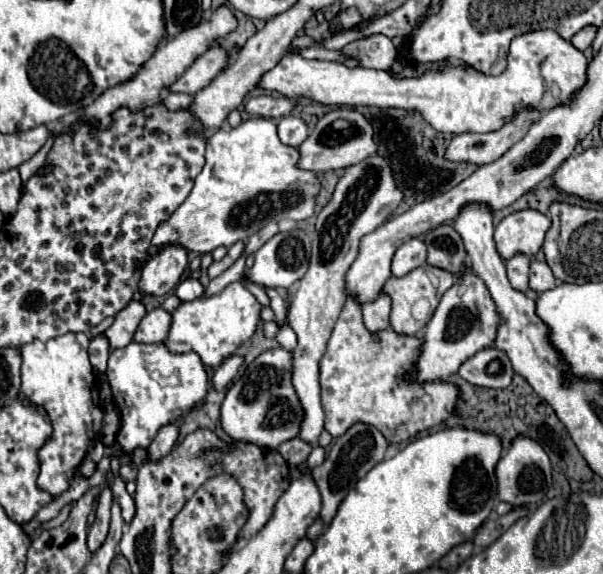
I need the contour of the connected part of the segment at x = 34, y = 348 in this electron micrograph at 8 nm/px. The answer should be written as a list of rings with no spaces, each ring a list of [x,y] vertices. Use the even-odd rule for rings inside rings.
[[[67,333],[49,341],[35,339],[19,347],[21,353],[21,391],[27,399],[43,405],[53,425],[53,437],[39,449],[39,487],[59,497],[87,453],[91,439],[99,437],[103,409],[99,405],[99,389],[87,355],[89,337],[85,333]]]

